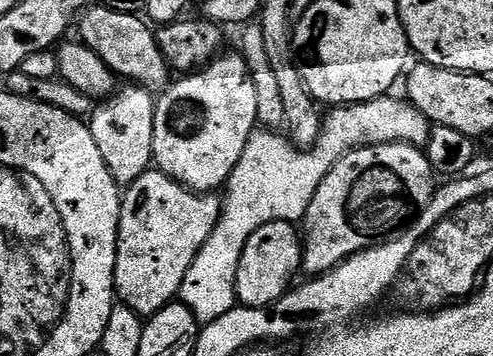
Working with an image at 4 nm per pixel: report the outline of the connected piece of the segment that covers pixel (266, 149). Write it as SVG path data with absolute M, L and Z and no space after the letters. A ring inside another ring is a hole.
M392 97L335 107L329 113L332 115L323 119L320 139L311 148L295 146L283 133L271 134L263 128L253 130L223 191L218 224L214 232L210 232L210 240L202 244L202 252L194 256L194 264L190 264L190 272L186 272L186 280L180 285L179 301L187 306L195 321L197 318L200 324L207 324L236 309L236 277L246 240L250 240L258 228L271 222L299 223L310 208L310 200L314 200L314 192L318 192L318 184L322 184L339 158L363 146L391 142L408 142L421 148L427 146L428 119L407 101L399 102Z

